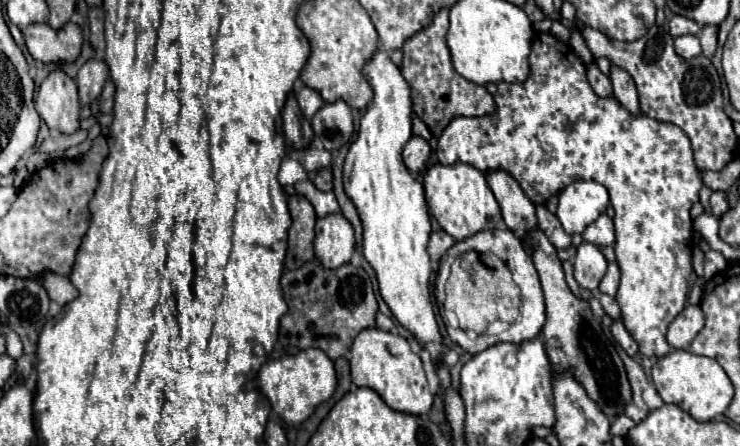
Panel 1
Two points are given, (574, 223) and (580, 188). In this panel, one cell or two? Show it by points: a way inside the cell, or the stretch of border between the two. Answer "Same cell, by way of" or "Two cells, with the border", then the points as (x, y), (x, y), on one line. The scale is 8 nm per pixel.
Same cell, by way of (578, 215)

